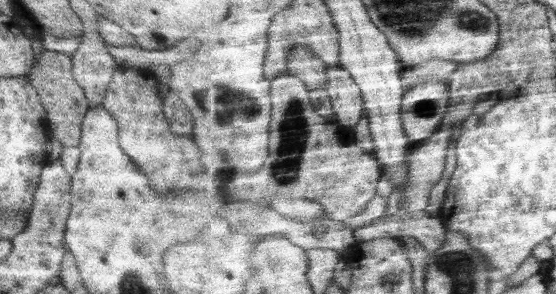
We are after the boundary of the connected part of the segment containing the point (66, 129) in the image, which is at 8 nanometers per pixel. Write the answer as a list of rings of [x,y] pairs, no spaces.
[[[42,46],[42,54],[25,75],[40,96],[53,136],[63,147],[79,146],[83,119],[92,109],[82,87],[74,80],[72,67],[70,54],[51,51]]]

